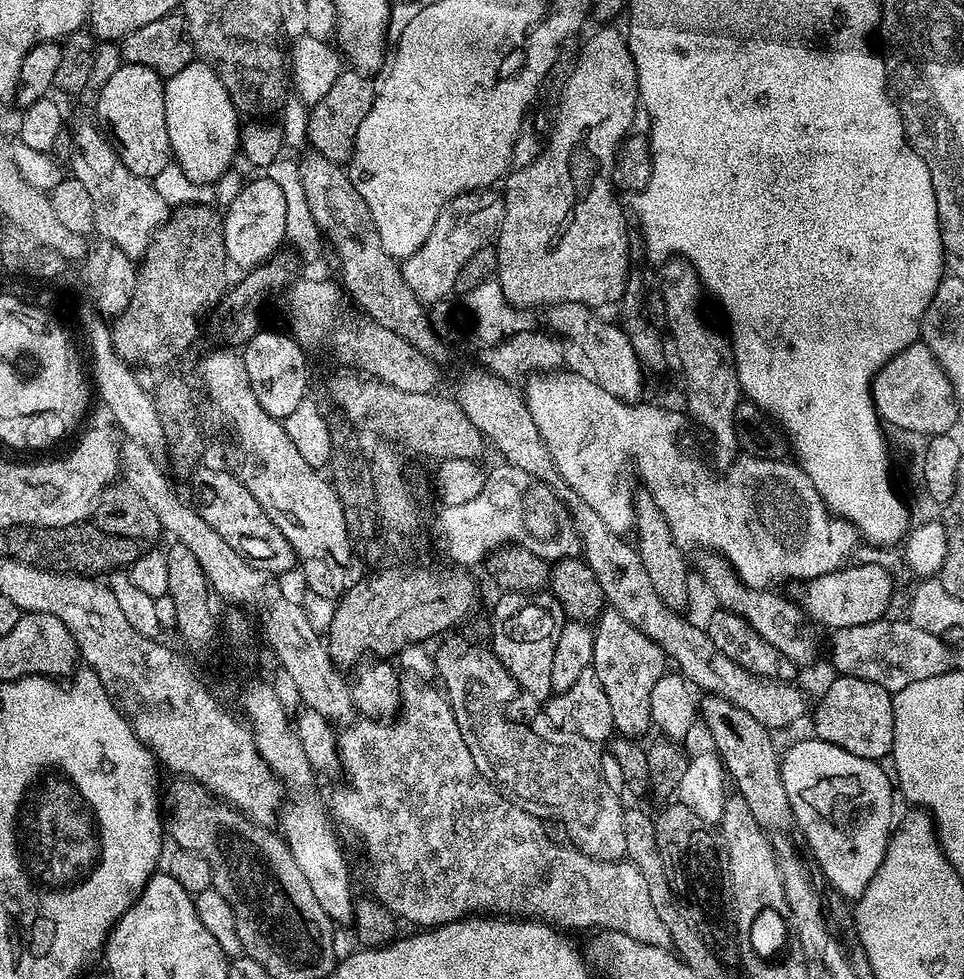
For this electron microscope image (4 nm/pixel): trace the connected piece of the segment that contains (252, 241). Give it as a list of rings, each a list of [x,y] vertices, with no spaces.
[[[248,180],[223,213],[224,248],[227,259],[243,270],[251,270],[273,257],[287,234],[286,198],[272,180]]]

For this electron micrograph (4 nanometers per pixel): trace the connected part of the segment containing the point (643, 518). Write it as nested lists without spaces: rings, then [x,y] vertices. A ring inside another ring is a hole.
[[[640,490],[635,493],[632,502],[634,517],[634,547],[642,558],[642,566],[646,566],[646,574],[650,574],[650,582],[654,582],[654,590],[658,590],[658,598],[666,602],[678,613],[685,611],[688,604],[688,564],[684,561],[681,545],[676,543],[672,528],[668,525],[664,513],[654,502],[651,492]]]

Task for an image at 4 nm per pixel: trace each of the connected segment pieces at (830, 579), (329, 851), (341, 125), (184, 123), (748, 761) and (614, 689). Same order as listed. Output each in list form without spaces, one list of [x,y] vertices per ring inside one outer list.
[[[878,564],[849,565],[828,575],[816,576],[801,588],[802,596],[798,600],[805,615],[817,625],[824,624],[832,630],[881,619],[892,598],[892,578]]]
[[[302,796],[298,802],[281,811],[280,827],[285,843],[294,854],[295,861],[306,875],[310,890],[326,915],[335,925],[349,927],[355,916],[356,898],[352,896],[352,884],[344,852],[334,836],[325,814],[312,800]]]
[[[359,70],[341,71],[340,77],[326,90],[326,94],[317,104],[311,105],[308,113],[307,143],[330,162],[344,166],[352,159],[354,142],[358,138],[358,126],[370,110],[378,88],[371,84],[369,77]]]
[[[193,60],[167,79],[164,88],[166,126],[173,157],[187,178],[198,184],[214,184],[231,169],[239,143],[238,113],[216,71],[203,60]]]
[[[715,694],[705,695],[705,700],[701,699],[698,704],[698,712],[702,717],[702,724],[708,727],[708,732],[712,735],[711,747],[717,756],[724,763],[725,771],[736,783],[735,791],[742,797],[746,798],[746,806],[750,806],[750,814],[754,814],[754,818],[758,822],[758,826],[767,826],[772,828],[783,827],[787,821],[787,811],[790,808],[788,799],[786,798],[786,786],[782,782],[782,774],[780,773],[781,757],[776,756],[776,744],[772,741],[773,733],[762,722],[758,722],[758,718],[750,718],[750,714],[746,714],[746,710],[736,708],[724,696]]]
[[[611,610],[600,613],[594,624],[594,654],[592,669],[598,674],[598,682],[602,682],[602,690],[606,690],[606,698],[610,702],[610,710],[614,713],[614,729],[628,738],[644,738],[648,728],[653,727],[651,718],[651,695],[654,684],[666,673],[666,657],[664,651],[642,630],[630,626],[622,614]]]

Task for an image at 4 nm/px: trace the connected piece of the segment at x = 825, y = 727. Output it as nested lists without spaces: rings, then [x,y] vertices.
[[[837,675],[832,685],[823,689],[816,708],[815,739],[825,740],[858,758],[877,762],[891,757],[894,746],[893,693],[876,682],[846,675]]]

